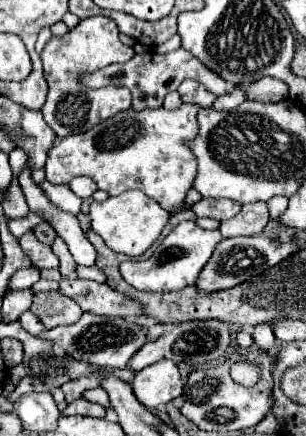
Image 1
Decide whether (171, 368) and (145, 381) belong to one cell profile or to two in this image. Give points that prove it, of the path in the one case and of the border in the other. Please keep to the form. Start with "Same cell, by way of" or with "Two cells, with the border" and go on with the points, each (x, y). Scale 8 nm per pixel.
Same cell, by way of (157, 380)

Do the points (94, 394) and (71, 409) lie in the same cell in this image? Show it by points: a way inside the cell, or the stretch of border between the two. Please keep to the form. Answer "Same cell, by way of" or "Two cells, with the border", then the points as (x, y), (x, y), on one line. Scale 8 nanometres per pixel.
Two cells, with the border (84, 398), (87, 398), (89, 401), (92, 401), (93, 403), (102, 405), (106, 409), (106, 411)

